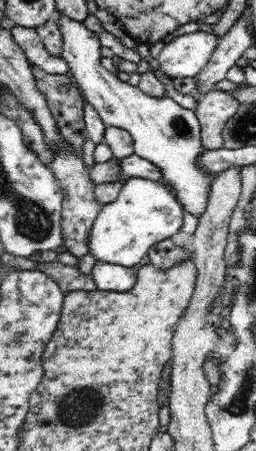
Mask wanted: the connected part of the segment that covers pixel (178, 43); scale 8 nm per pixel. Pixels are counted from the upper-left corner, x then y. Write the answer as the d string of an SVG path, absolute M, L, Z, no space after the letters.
M198 31L168 42L158 55L160 70L170 78L196 77L212 58L219 40L216 34Z

